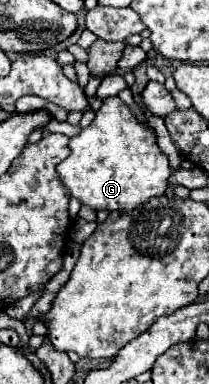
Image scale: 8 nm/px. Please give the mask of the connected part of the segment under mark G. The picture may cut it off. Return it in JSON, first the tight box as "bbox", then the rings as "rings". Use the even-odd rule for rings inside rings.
{"bbox":[56,96,172,212],"rings":[[[118,96],[106,98],[94,122],[70,138],[70,156],[56,166],[56,172],[68,194],[94,212],[134,210],[150,198],[162,196],[172,174],[168,156],[158,148],[154,134],[132,116],[130,108]]]}

